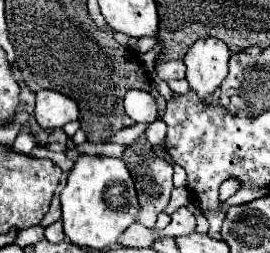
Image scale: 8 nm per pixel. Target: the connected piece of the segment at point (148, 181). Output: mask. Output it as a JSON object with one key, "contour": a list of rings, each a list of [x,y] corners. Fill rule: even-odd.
{"contour":[[[130,147],[122,157],[128,163],[138,193],[138,223],[154,229],[156,217],[170,201],[172,193],[172,165],[152,153],[152,159],[136,155]]]}

